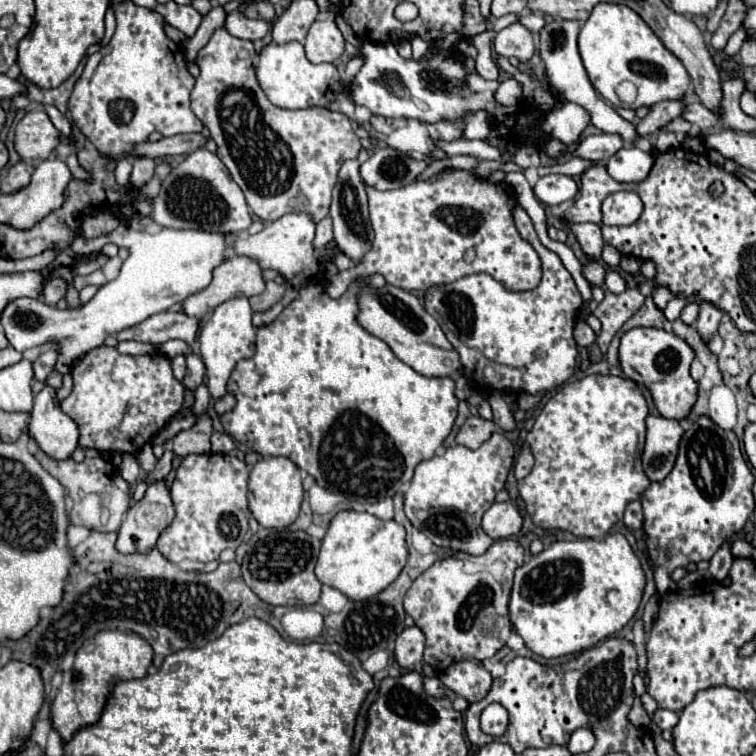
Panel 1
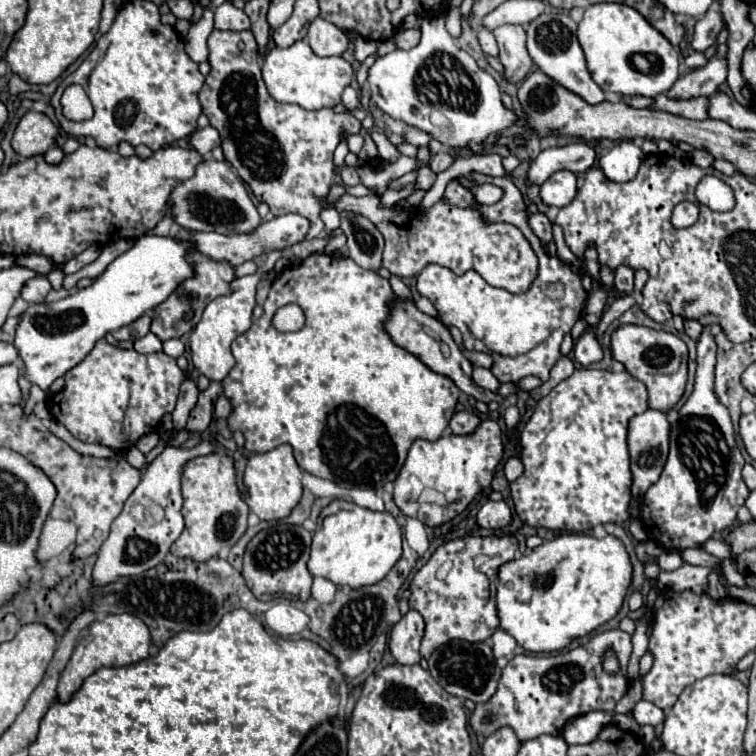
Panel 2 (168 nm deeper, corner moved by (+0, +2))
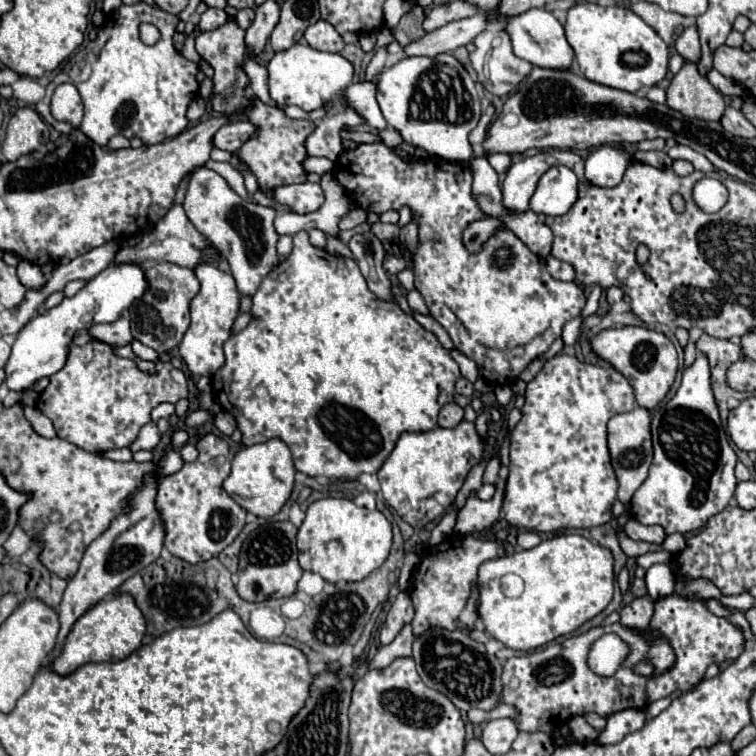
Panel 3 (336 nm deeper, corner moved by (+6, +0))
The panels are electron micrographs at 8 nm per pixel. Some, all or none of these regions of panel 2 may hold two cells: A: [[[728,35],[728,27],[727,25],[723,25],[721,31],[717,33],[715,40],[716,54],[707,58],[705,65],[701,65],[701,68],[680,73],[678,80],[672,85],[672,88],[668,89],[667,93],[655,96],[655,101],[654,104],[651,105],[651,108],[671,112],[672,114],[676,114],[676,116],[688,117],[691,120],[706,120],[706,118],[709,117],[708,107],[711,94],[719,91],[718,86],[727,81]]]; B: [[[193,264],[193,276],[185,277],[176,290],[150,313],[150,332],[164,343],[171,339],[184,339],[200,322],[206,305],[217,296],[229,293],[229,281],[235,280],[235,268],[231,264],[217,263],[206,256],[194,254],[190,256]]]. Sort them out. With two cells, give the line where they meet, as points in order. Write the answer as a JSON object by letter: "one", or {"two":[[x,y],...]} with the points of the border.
{"A":{"two":[[666,94],[673,98],[689,98],[697,95],[707,95],[709,97]]},"B":"one"}

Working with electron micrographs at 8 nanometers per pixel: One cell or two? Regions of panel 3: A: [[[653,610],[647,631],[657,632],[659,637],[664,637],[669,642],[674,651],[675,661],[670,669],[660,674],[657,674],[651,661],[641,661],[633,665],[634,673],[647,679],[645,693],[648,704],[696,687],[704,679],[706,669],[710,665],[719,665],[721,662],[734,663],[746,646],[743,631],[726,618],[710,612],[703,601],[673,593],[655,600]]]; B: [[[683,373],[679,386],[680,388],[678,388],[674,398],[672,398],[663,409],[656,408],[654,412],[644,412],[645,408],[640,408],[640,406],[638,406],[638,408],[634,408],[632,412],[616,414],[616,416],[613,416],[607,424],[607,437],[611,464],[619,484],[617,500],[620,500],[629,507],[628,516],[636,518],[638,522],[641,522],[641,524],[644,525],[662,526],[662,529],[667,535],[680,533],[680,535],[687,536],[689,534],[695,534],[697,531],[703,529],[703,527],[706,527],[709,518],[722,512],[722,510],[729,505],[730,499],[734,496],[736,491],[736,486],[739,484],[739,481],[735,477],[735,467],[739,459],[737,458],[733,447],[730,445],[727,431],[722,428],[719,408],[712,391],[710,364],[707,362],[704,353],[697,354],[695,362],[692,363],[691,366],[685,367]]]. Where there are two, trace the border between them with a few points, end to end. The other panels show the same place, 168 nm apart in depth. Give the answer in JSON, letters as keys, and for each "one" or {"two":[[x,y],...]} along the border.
{"A":"one","B":{"two":[[652,412],[650,415],[652,459],[645,480],[635,490],[628,505]]}}

